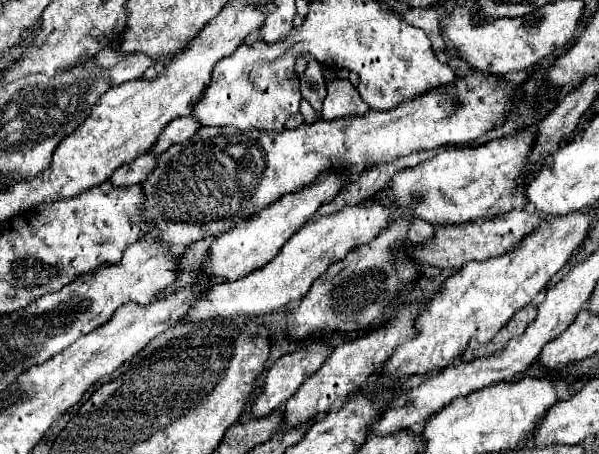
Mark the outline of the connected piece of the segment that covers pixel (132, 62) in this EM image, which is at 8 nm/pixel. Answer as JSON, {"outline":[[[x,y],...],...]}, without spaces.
{"outline":[[[105,48],[94,57],[95,66],[99,70],[109,69],[111,86],[119,86],[127,80],[141,78],[149,66],[153,66],[151,60],[143,54],[121,54],[115,52],[115,48]]]}

